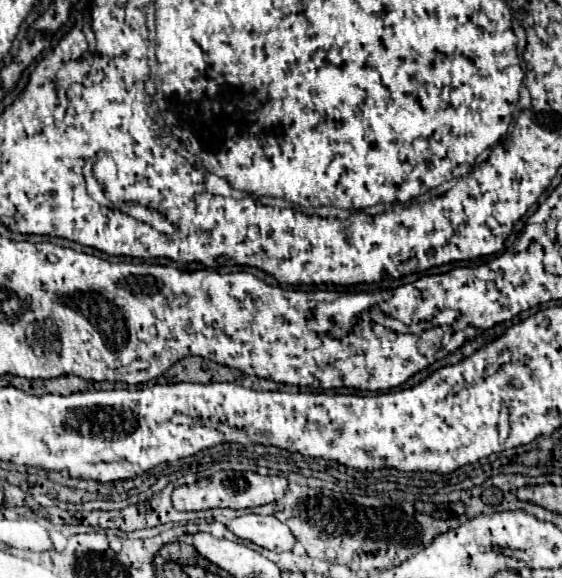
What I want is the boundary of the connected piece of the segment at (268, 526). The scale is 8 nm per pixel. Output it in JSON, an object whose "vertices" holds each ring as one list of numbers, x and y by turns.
{"vertices":[[244,514,234,518,228,526,238,538,250,540,266,550,284,552,292,550,296,544,294,534,274,516,258,516,258,514]]}

